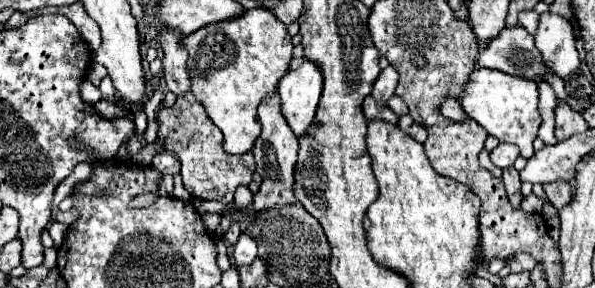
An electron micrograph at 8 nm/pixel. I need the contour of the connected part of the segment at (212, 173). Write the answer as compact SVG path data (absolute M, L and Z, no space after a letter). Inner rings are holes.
M191 91L177 97L175 105L169 109L159 109L157 113L157 143L165 151L171 151L181 161L181 177L185 189L197 199L215 199L221 203L231 203L233 193L239 185L249 185L255 173L255 159L247 155L223 153L223 135L207 117L203 105L195 99Z

